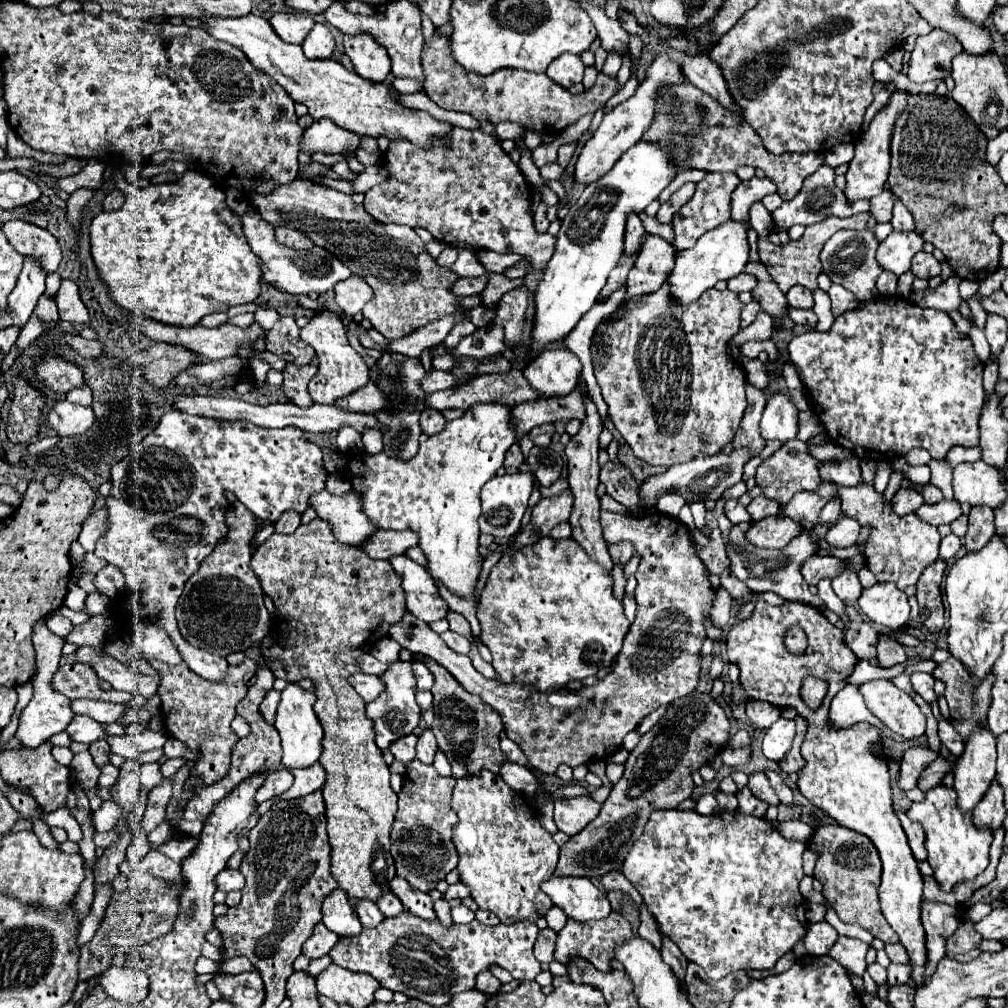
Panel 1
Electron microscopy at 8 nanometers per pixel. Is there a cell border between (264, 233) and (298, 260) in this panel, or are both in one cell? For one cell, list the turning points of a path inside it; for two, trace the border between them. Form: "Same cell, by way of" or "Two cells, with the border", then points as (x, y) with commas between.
Same cell, by way of (284, 253), (295, 258)

